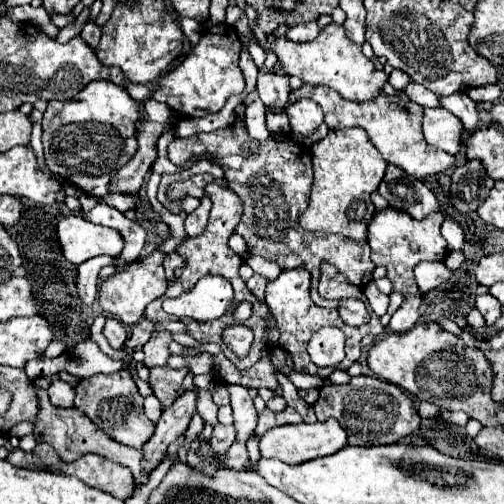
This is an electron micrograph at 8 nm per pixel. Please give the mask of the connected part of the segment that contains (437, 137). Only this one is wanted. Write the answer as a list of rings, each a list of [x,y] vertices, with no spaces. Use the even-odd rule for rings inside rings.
[[[442,107],[424,109],[422,113],[424,113],[424,119],[422,119],[424,139],[430,145],[436,145],[446,153],[456,155],[462,147],[462,133],[464,133],[462,121],[458,121],[456,115],[448,113]]]

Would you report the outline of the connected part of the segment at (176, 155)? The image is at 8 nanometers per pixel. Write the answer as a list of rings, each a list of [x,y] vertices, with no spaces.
[[[228,125],[224,129],[212,131],[212,133],[196,133],[188,139],[180,139],[174,137],[170,147],[168,147],[168,157],[170,161],[176,165],[176,161],[188,161],[190,157],[196,155],[210,155],[212,163],[220,165],[224,169],[224,181],[226,187],[232,189],[240,201],[244,201],[244,211],[242,211],[242,219],[236,227],[236,233],[244,237],[246,241],[246,251],[250,255],[260,255],[264,259],[270,259],[274,263],[278,263],[282,269],[294,269],[294,267],[304,267],[312,281],[310,281],[310,295],[314,299],[314,303],[323,308],[336,308],[342,321],[346,325],[364,325],[370,321],[370,313],[366,309],[366,305],[358,299],[342,299],[324,300],[320,299],[320,295],[316,293],[316,279],[320,273],[320,261],[330,261],[338,267],[340,273],[344,273],[348,277],[348,281],[352,285],[368,285],[372,281],[372,271],[374,271],[374,263],[370,261],[370,245],[366,241],[352,241],[350,237],[344,235],[328,235],[328,233],[316,233],[316,231],[306,231],[298,225],[298,217],[300,213],[306,209],[308,205],[308,197],[310,197],[310,189],[312,189],[312,161],[310,161],[310,153],[304,145],[296,143],[288,133],[270,133],[270,137],[266,141],[256,141],[248,135],[248,131],[244,127],[236,127],[236,125]]]

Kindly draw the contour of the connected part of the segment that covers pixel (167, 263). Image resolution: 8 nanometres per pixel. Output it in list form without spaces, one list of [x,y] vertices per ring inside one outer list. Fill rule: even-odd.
[[[176,252],[169,254],[164,260],[164,270],[168,282],[173,282],[175,280],[174,267],[178,267],[177,263],[186,263],[182,257],[180,257]]]

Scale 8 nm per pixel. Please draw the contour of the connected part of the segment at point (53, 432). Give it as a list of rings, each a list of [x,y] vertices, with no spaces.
[[[36,387],[36,395],[38,395],[38,401],[40,401],[40,413],[34,421],[34,439],[36,443],[48,443],[56,449],[56,453],[64,459],[64,461],[76,461],[80,455],[86,455],[86,453],[96,453],[96,455],[102,455],[102,457],[108,457],[112,461],[118,461],[126,467],[130,467],[132,475],[134,475],[134,481],[140,485],[140,483],[146,483],[148,481],[148,475],[144,475],[142,471],[142,451],[140,449],[132,449],[132,447],[124,447],[116,441],[112,441],[104,431],[100,431],[84,413],[80,413],[78,409],[70,407],[70,409],[64,409],[64,407],[56,407],[48,401],[48,393],[44,389],[38,389]]]

